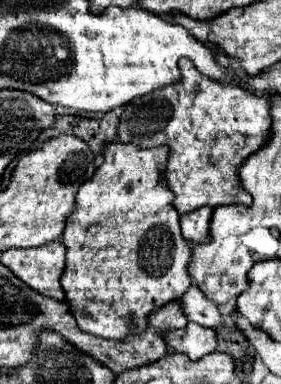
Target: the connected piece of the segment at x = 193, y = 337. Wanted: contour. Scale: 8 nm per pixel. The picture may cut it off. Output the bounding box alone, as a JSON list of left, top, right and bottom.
[166,322,218,360]

